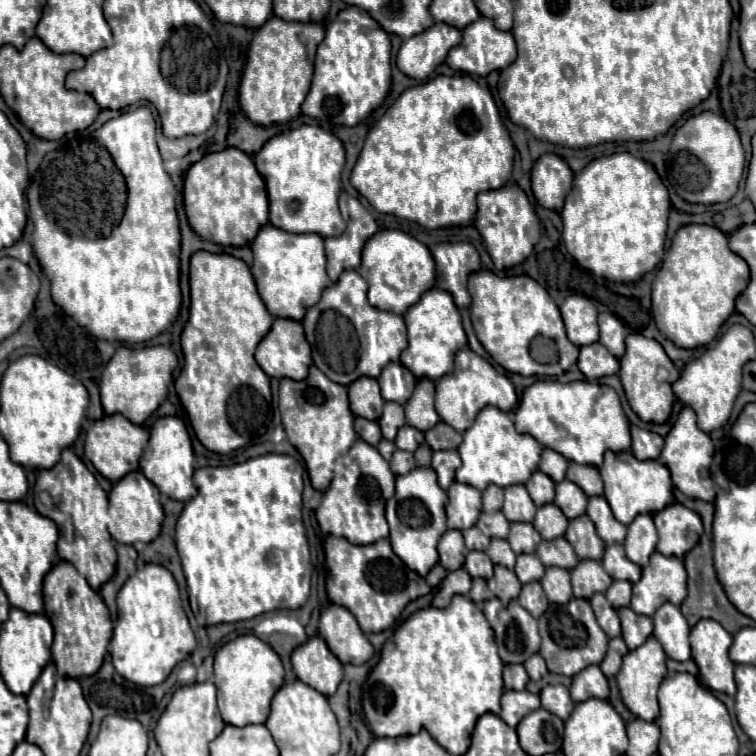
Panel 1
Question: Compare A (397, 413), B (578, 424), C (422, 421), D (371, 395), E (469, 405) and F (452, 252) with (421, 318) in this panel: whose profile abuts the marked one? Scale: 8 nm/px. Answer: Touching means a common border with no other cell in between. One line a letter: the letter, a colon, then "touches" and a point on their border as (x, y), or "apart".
A: apart
B: apart
C: touches (427, 378)
D: apart
E: touches (453, 363)
F: touches (449, 294)

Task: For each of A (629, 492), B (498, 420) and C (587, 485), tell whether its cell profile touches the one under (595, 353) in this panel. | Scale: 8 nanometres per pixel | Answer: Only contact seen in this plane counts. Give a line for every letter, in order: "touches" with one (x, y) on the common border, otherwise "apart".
A: apart
B: apart
C: apart

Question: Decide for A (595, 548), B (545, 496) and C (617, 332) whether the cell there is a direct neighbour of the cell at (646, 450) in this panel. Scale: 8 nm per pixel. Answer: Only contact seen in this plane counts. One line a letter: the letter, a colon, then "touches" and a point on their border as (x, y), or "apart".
A: apart
B: apart
C: apart

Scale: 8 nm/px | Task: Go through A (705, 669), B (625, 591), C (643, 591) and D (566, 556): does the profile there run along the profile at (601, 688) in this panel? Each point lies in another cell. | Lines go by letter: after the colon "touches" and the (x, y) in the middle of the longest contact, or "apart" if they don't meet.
A: apart
B: apart
C: apart
D: apart

